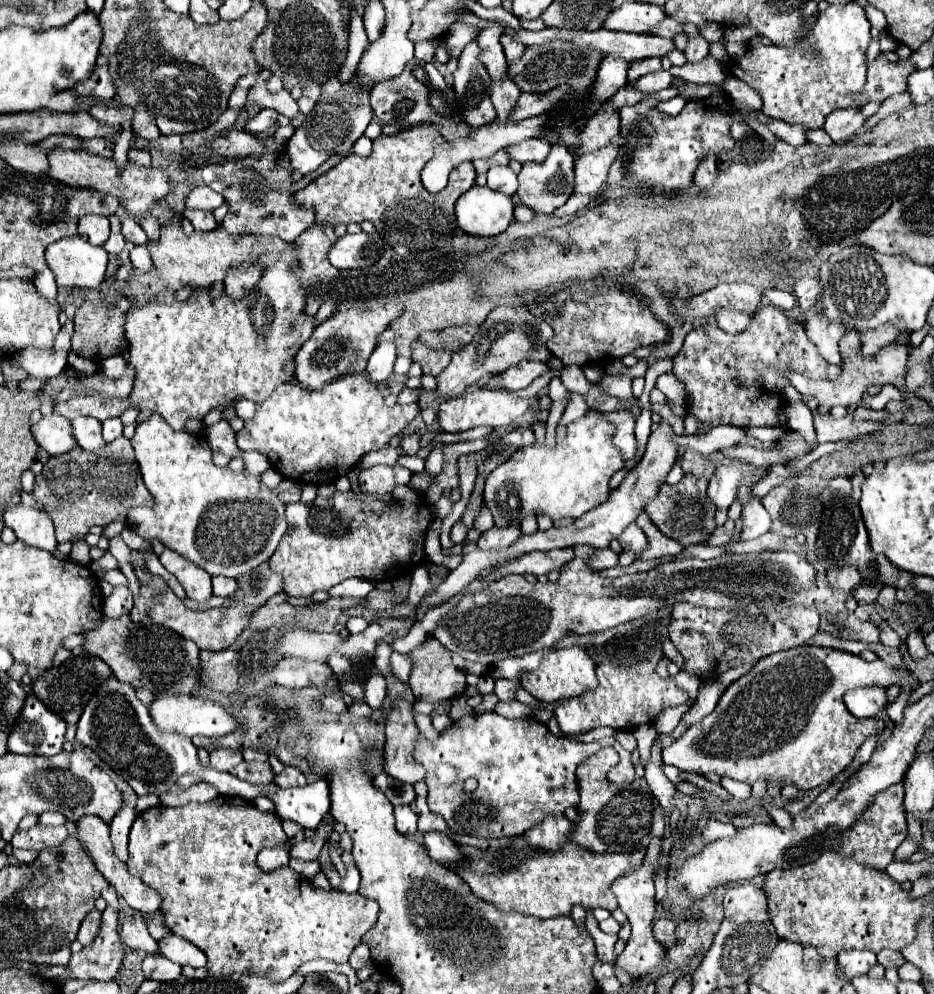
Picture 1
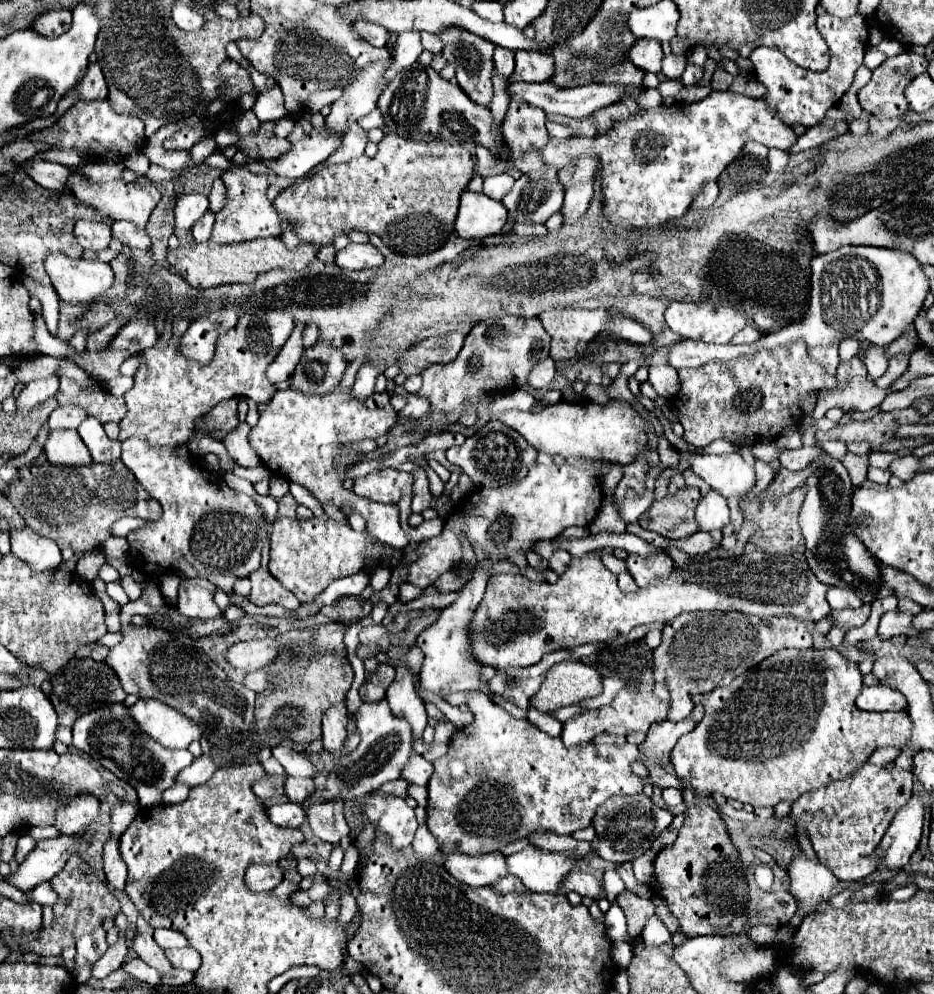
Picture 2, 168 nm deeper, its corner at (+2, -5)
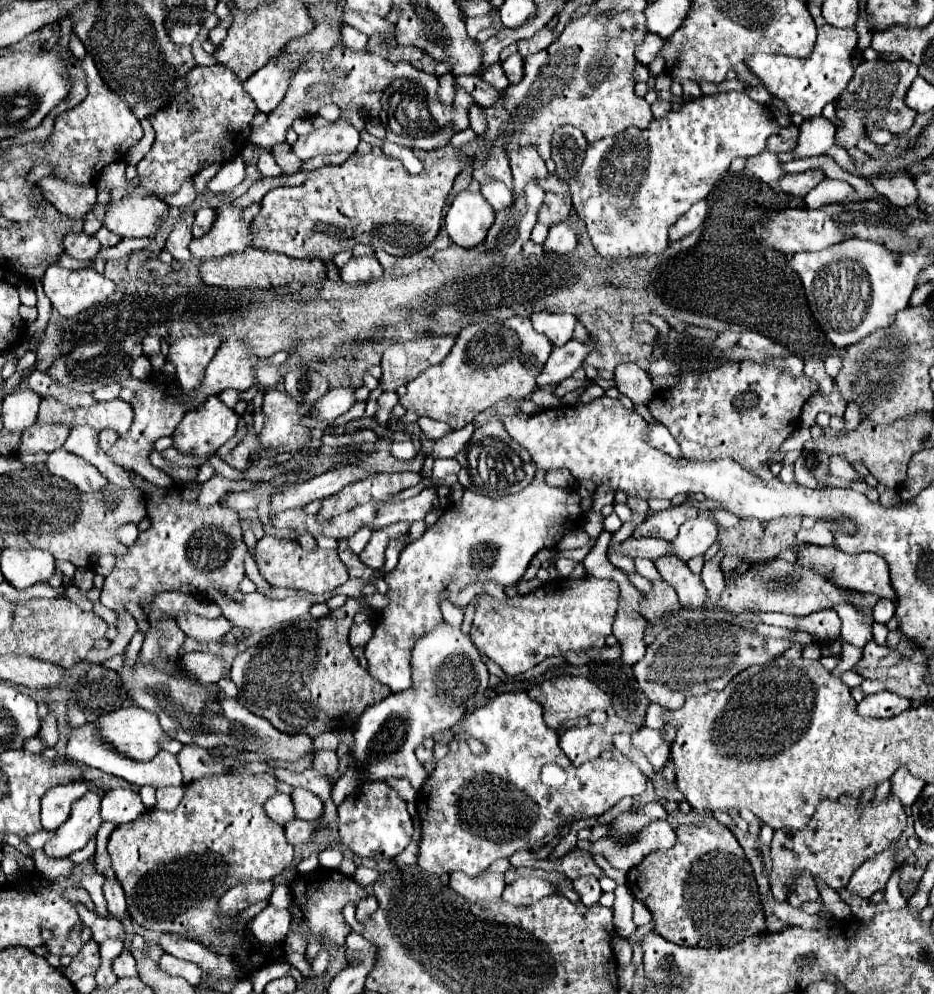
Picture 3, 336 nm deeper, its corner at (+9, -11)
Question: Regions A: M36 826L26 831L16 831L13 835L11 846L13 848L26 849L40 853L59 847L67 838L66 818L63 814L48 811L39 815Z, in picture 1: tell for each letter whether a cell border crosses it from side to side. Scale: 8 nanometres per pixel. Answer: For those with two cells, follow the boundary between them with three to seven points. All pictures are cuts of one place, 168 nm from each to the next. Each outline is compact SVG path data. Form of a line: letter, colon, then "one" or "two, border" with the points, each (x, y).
A: two, border (38, 824), (41, 823), (47, 826), (64, 825)

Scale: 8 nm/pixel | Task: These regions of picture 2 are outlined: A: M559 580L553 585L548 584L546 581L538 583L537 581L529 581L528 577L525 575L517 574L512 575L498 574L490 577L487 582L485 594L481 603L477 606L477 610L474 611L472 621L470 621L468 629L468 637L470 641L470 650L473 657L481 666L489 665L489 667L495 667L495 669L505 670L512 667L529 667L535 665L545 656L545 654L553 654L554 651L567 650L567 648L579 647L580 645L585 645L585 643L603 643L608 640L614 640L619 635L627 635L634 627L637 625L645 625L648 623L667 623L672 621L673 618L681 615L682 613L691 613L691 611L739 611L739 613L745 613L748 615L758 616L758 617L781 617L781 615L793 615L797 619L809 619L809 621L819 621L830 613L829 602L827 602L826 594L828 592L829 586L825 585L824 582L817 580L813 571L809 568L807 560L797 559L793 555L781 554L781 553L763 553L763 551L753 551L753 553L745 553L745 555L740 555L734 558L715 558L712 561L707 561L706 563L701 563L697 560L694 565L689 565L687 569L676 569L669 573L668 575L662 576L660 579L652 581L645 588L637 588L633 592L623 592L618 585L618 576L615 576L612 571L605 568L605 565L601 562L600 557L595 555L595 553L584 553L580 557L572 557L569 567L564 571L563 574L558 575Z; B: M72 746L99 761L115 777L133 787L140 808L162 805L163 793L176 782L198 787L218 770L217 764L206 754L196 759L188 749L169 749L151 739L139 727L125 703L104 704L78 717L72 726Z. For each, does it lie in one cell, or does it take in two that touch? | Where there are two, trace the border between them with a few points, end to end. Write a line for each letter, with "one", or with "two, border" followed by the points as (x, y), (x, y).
A: one
B: two, border (194, 758), (176, 777), (176, 781)

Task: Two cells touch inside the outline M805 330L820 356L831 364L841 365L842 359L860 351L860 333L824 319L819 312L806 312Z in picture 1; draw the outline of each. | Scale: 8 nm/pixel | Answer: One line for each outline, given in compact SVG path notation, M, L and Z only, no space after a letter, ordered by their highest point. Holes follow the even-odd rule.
M815 310L806 312L804 320L807 336L815 344L819 355L831 364L841 365L842 357L838 345L848 328L829 322Z
M848 330L839 341L838 349L840 349L840 356L842 359L848 358L851 354L860 351L860 333L856 330Z

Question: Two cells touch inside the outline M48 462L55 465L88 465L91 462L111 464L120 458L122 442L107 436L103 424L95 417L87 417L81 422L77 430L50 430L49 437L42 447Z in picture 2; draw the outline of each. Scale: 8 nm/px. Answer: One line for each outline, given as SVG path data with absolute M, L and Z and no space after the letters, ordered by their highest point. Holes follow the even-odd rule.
M87 417L81 422L77 431L91 454L92 462L111 464L120 458L122 442L109 438L103 424L95 417Z
M50 430L42 447L48 462L55 465L88 465L92 462L87 446L77 430Z

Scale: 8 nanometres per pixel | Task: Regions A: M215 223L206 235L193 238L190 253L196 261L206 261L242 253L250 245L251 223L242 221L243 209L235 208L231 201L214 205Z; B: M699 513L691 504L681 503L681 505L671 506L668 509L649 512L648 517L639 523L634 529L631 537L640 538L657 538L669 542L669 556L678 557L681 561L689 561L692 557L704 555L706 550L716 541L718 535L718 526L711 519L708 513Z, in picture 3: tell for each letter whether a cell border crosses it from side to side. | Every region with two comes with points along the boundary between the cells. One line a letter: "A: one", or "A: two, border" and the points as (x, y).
A: one
B: two, border (693, 518), (689, 518), (669, 542)

